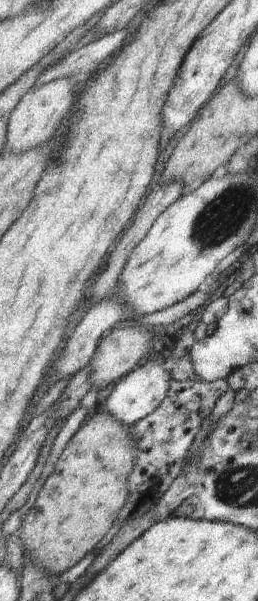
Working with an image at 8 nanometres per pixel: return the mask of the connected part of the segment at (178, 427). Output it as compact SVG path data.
M171 380L167 397L163 403L151 415L144 420L139 421L132 429L132 436L138 443L138 462L136 463L134 473L130 475L130 497L127 498L126 506L123 507L119 517L115 523L118 523L118 531L132 519L137 519L141 515L145 515L151 508L155 507L160 499L167 493L171 484L182 474L182 469L186 464L185 459L193 447L193 441L197 439L197 435L201 433L201 425L203 421L209 417L217 405L218 399L223 397L230 389L228 380L217 380L214 382L204 382L203 380Z

